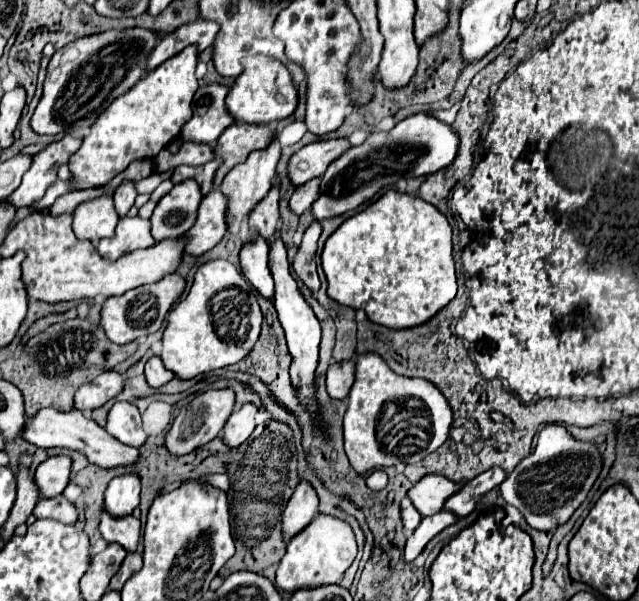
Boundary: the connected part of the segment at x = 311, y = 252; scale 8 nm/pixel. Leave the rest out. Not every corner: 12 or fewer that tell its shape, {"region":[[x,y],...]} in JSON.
{"region":[[313,222],[295,256],[295,274],[317,294],[317,242],[321,222]]}

